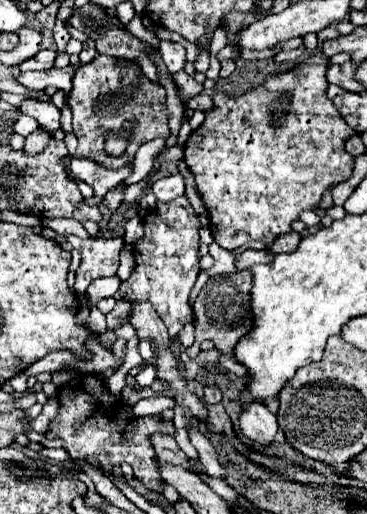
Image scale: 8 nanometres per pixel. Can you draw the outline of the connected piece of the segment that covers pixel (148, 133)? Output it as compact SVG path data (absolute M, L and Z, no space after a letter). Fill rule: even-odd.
M98 54L90 64L76 70L70 92L72 106L72 124L78 138L78 150L74 156L86 156L90 160L100 160L108 168L120 168L134 160L134 154L140 144L150 142L158 136L168 138L168 116L166 116L166 90L148 78L142 76L140 68L124 58L112 58ZM124 122L130 122L132 134L128 138L128 150L120 158L110 158L104 150L106 134L118 132L124 128Z

